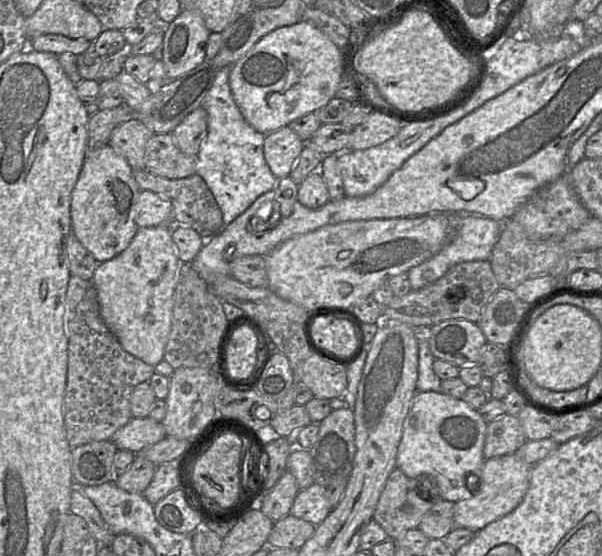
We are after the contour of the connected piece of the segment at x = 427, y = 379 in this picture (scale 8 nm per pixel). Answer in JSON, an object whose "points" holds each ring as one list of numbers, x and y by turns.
{"points":[[414,328,418,339,418,376,416,392,432,391,441,392,441,380,433,371,434,356,432,355,427,340,427,329]]}

